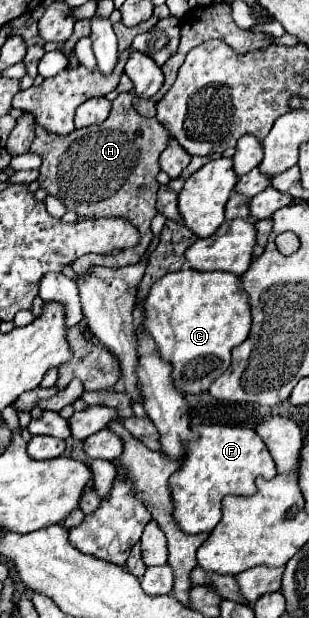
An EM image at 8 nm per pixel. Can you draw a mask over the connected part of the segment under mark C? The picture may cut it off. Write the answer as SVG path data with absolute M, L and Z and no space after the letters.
M191 268L171 272L151 286L143 302L143 308L145 308L143 328L147 334L153 336L161 358L173 366L171 372L173 384L183 394L207 392L209 386L221 376L221 372L229 368L231 350L247 338L251 328L247 296L239 288L239 278L229 272L193 272Z

